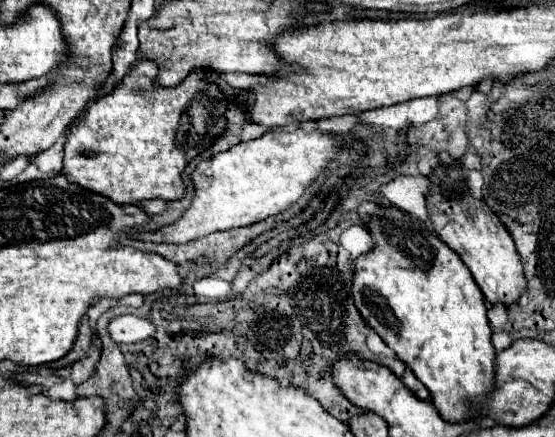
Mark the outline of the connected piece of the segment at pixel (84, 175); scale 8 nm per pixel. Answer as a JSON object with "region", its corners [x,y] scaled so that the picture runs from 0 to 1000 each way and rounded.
{"region":[[[247,137],[236,169],[225,174],[200,215],[178,224],[150,279],[132,284],[128,307],[117,325],[114,398],[124,416],[168,435],[200,453],[211,467],[243,467],[268,453],[294,458],[326,458],[337,439],[330,416],[330,389],[337,375],[384,334],[384,325],[409,297],[409,220],[387,188],[359,178],[355,165],[344,165],[323,197],[294,201],[279,188],[286,151],[272,137]]]}

